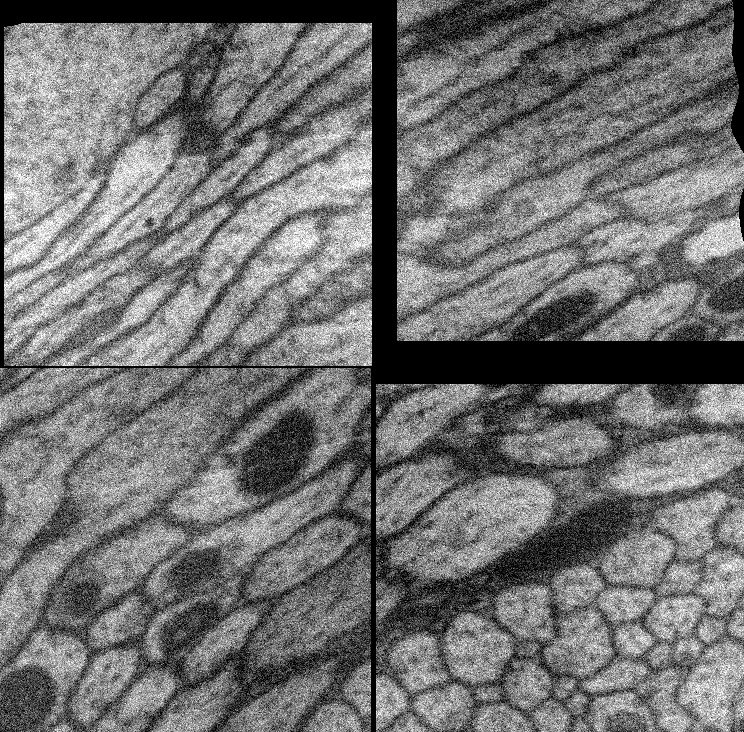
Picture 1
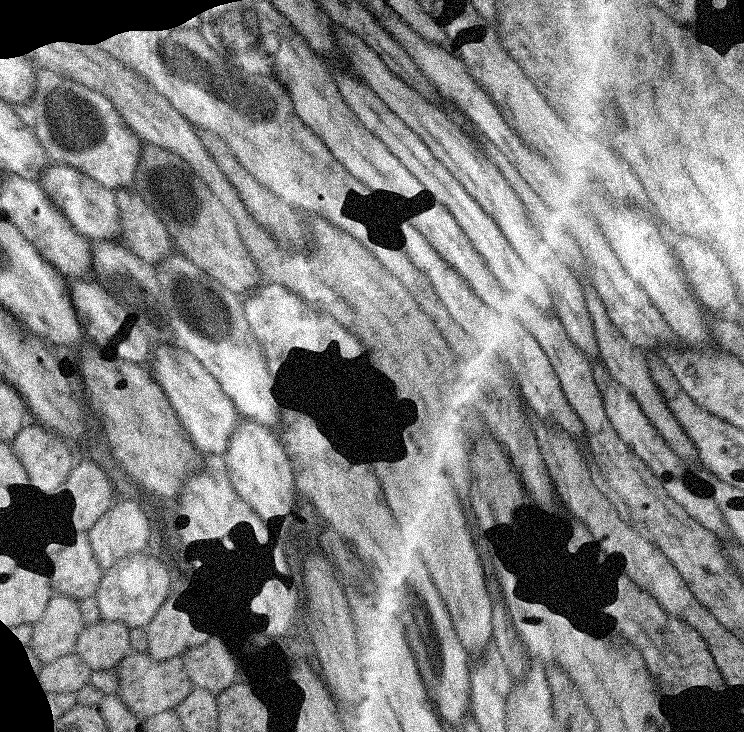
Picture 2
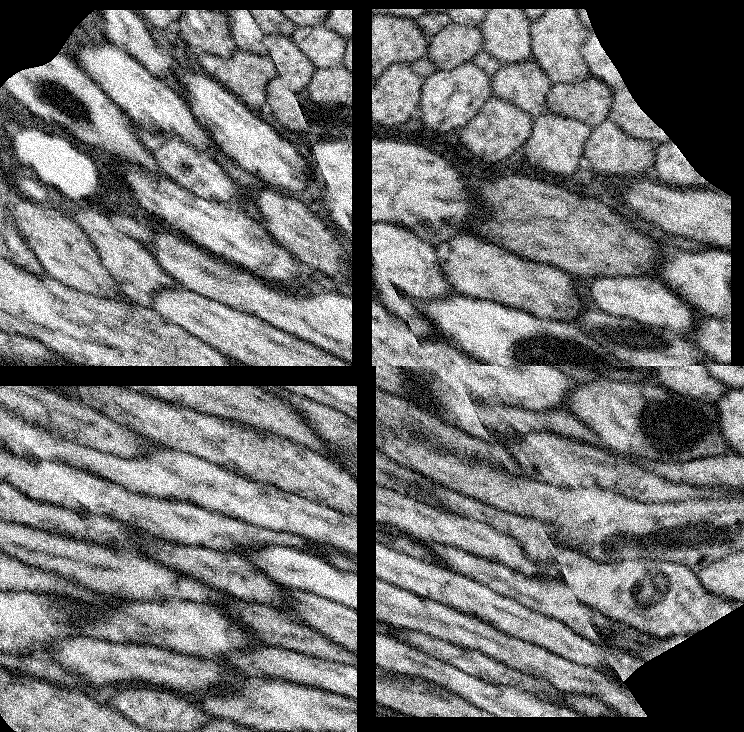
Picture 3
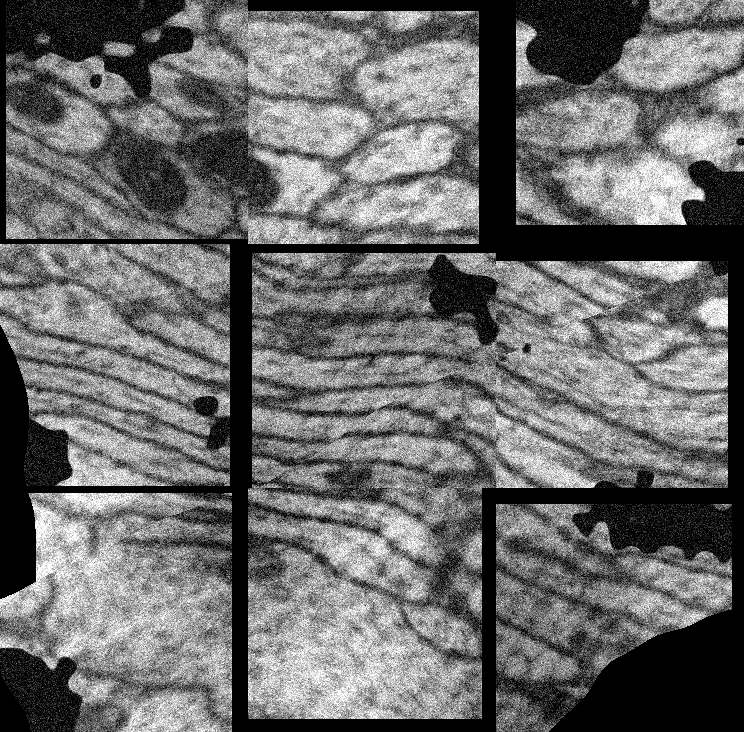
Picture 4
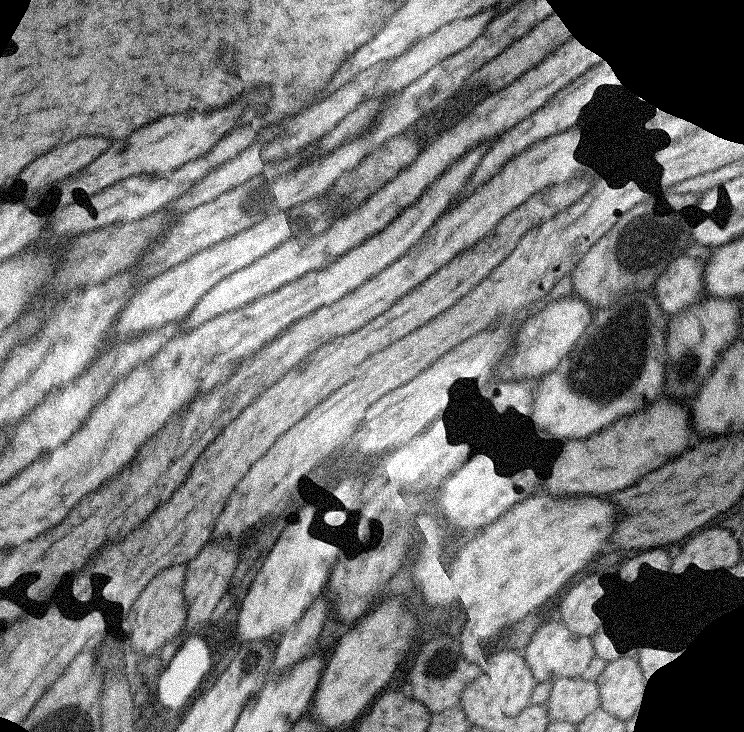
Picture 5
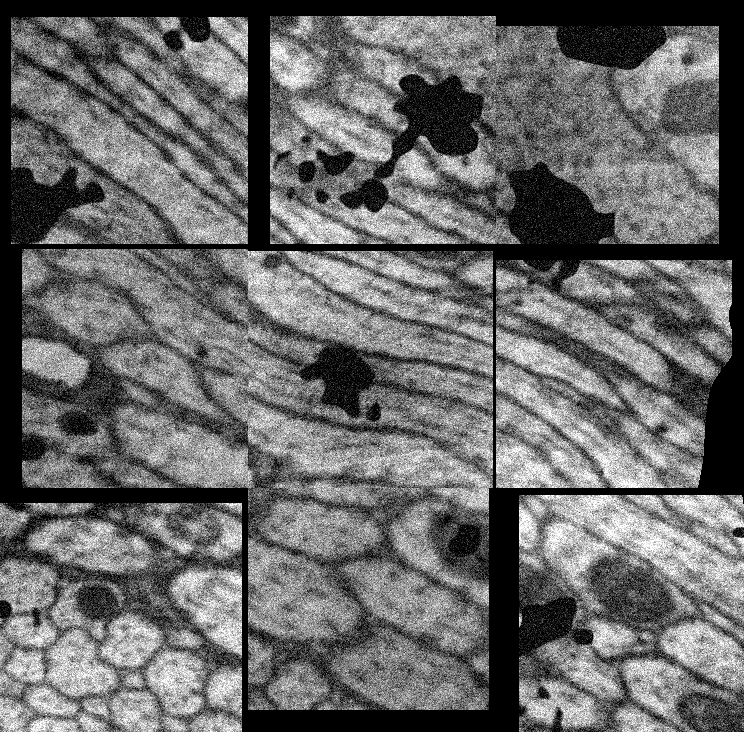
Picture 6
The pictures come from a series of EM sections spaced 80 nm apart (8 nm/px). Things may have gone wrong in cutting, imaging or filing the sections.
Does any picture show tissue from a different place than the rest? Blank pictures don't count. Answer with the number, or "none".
none

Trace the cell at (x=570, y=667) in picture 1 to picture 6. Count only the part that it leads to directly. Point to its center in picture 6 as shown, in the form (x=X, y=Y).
(x=73, y=668)

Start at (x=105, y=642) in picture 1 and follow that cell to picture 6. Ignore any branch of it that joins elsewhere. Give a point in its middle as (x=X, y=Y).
(x=614, y=641)

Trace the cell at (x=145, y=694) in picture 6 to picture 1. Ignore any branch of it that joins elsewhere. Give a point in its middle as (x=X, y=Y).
(x=528, y=682)

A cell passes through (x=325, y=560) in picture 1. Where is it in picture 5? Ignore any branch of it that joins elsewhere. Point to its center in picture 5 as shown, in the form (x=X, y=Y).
(x=608, y=465)

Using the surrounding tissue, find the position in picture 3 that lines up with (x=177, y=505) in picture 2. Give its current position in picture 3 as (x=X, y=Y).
(x=446, y=177)

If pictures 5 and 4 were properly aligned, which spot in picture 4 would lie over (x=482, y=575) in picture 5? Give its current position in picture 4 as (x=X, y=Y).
(x=455, y=94)

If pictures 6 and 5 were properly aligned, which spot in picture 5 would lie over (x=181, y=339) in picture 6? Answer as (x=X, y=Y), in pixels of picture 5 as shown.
(x=206, y=525)

